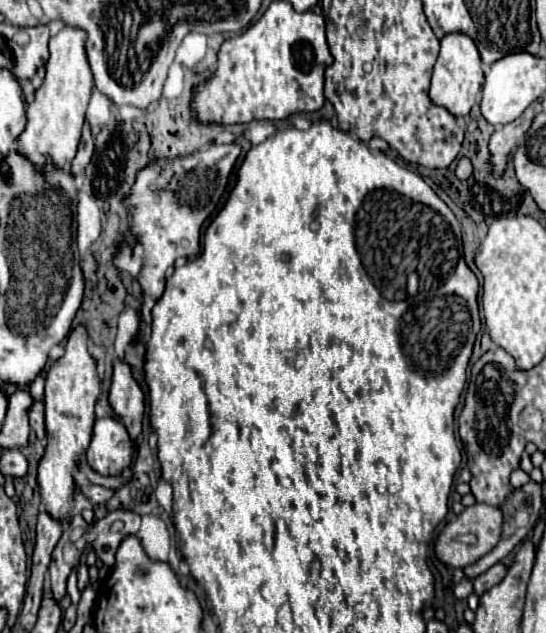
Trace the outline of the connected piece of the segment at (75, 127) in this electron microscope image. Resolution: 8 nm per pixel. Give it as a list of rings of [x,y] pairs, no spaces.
[[[63,27],[49,41],[51,57],[47,61],[47,75],[35,93],[35,101],[27,107],[27,127],[19,135],[17,149],[19,153],[35,165],[35,169],[43,169],[47,163],[55,167],[65,167],[77,153],[77,145],[81,139],[81,127],[85,121],[85,109],[93,89],[93,73],[85,55],[85,31],[75,27]]]

